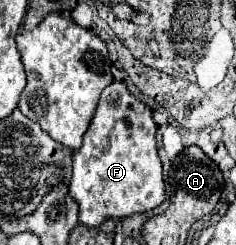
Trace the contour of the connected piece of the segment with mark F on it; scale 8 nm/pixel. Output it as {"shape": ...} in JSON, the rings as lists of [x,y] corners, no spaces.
{"shape":[[[111,82],[103,90],[97,112],[89,124],[89,130],[83,136],[83,146],[73,154],[73,176],[69,184],[69,196],[75,198],[79,204],[81,224],[95,228],[107,218],[121,220],[137,212],[147,212],[165,200],[165,182],[161,160],[157,156],[155,132],[157,124],[151,118],[151,110],[141,100],[137,100],[123,82]]]}

